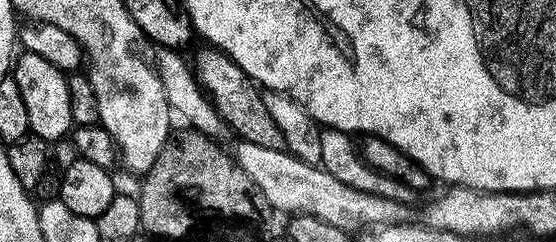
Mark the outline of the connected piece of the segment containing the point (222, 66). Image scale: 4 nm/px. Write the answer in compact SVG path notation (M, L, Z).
M203 46L203 49L193 59L193 71L199 87L207 93L215 112L224 122L228 129L236 132L236 137L245 142L253 142L253 146L265 146L273 150L284 150L283 135L281 130L269 118L269 110L265 110L263 92L257 87L254 80L250 80L231 61L224 52L218 48Z

